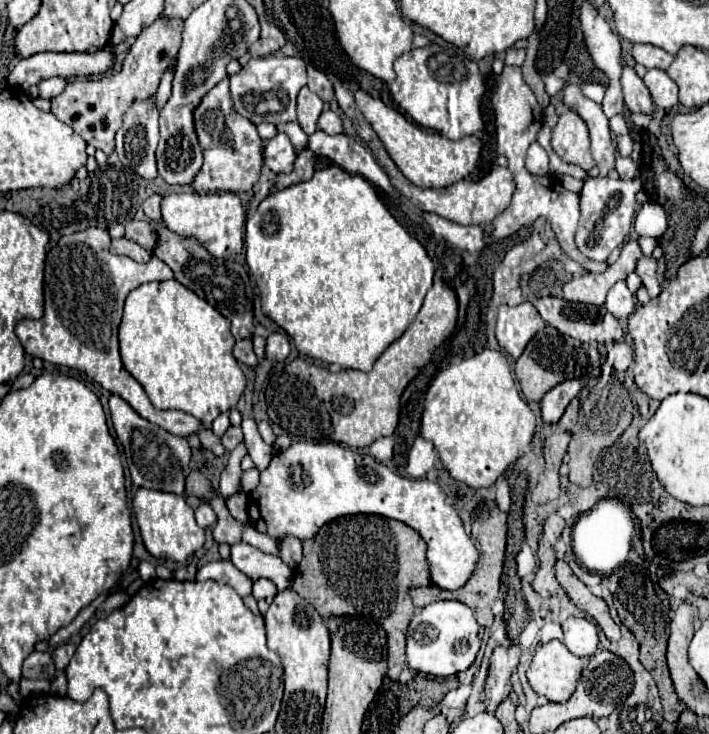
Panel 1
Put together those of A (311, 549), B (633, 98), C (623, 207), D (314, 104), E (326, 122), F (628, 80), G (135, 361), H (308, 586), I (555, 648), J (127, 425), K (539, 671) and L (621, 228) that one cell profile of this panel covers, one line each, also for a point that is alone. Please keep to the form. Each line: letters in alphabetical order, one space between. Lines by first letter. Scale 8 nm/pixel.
A H
B F
C L
D
E
G
I K
J

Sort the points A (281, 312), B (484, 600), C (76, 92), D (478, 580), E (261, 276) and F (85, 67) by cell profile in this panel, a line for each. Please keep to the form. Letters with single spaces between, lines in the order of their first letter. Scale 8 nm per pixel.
A E
B D
C
F

